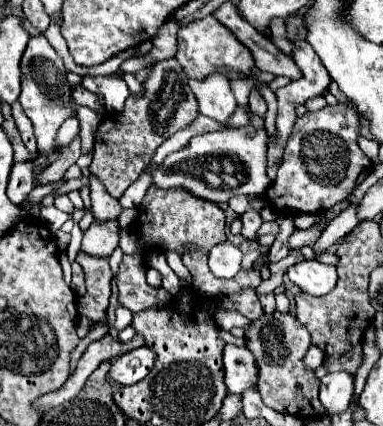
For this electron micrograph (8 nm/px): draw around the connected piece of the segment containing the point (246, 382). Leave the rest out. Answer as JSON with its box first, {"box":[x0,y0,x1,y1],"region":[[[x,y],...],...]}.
{"box":[224,345,258,395],"region":[[[226,345],[224,383],[228,393],[242,395],[248,389],[258,389],[258,369],[254,357],[246,347]]]}

